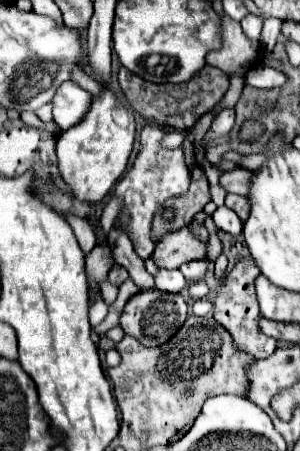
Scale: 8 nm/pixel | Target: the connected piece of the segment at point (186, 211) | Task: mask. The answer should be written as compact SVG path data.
M194 167L192 169L192 185L190 191L184 197L176 197L176 201L166 201L166 208L174 210L174 217L171 221L164 221L162 213L156 213L154 221L152 221L152 233L158 239L162 233L168 231L176 231L187 226L196 213L200 213L204 209L204 205L210 201L210 193L208 193L208 181L204 177L204 173Z

